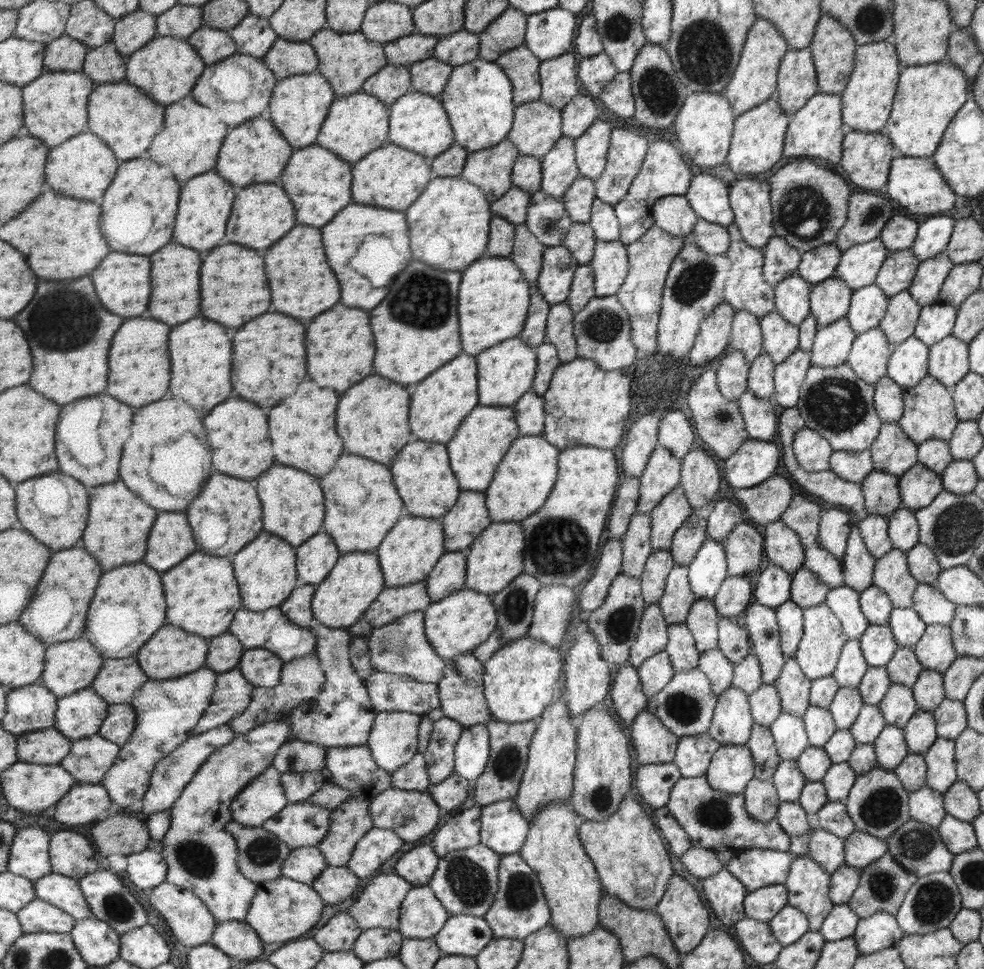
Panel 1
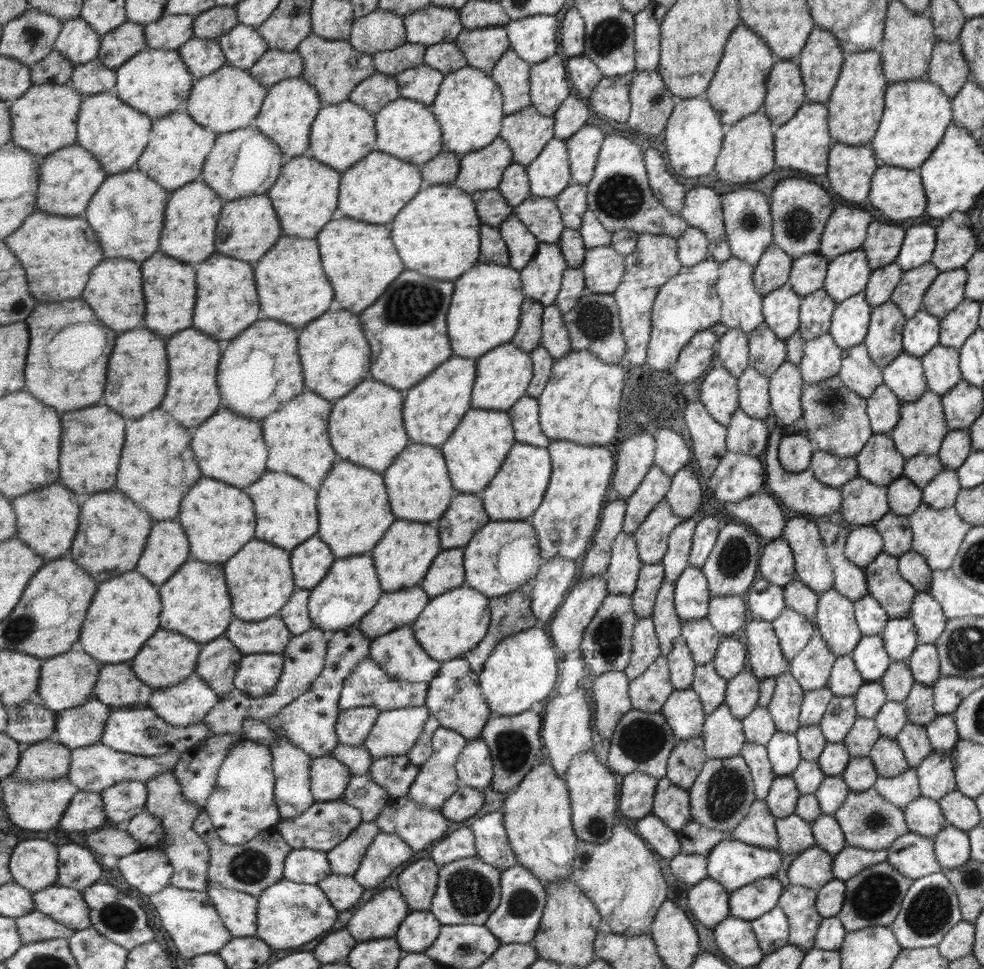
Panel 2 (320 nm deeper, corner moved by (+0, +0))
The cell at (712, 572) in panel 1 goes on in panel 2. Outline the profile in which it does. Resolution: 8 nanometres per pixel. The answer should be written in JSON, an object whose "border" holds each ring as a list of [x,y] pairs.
{"border":[[[689,565],[676,582],[676,609],[683,624],[686,620],[708,618],[712,600],[708,578],[702,568]]]}

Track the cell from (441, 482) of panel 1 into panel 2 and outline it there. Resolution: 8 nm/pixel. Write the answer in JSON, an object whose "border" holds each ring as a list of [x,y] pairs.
{"border":[[[421,444],[409,446],[409,450],[405,450],[405,454],[401,454],[401,458],[397,458],[397,462],[387,470],[385,482],[389,486],[393,512],[405,520],[417,520],[417,522],[439,520],[455,496],[455,488],[451,484],[445,458],[433,446],[421,446]]]}

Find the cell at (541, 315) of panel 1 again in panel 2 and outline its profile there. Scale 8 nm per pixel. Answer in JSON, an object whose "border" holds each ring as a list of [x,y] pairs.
{"border":[[[527,298],[522,305],[522,318],[520,329],[513,338],[512,343],[526,351],[533,351],[542,344],[542,322],[545,305],[541,302]]]}

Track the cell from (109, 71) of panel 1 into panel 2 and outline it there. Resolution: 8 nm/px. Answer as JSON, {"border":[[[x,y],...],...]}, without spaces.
{"border":[[[96,58],[87,64],[76,65],[70,84],[77,92],[87,96],[112,92],[117,81],[116,70]]]}

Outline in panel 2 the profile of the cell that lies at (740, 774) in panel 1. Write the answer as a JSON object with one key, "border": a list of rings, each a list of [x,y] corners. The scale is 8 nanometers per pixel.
{"border":[[[739,754],[731,758],[709,759],[689,791],[694,820],[724,832],[737,828],[755,799],[749,769]]]}

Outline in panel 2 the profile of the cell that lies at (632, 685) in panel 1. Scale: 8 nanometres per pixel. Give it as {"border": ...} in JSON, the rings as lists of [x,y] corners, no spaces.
{"border":[[[612,671],[593,682],[594,724],[603,740],[610,740],[619,721],[633,710],[629,677],[624,671]]]}

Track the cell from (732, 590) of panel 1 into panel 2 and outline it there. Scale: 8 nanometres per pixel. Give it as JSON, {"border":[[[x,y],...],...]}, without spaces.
{"border":[[[741,595],[717,596],[710,601],[708,619],[723,636],[735,636],[735,632],[743,626],[743,612],[745,606]]]}

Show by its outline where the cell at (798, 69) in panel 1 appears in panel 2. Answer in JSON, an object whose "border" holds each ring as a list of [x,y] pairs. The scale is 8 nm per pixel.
{"border":[[[789,60],[775,61],[767,78],[767,92],[763,114],[773,119],[773,124],[783,125],[805,102],[802,78],[797,64]]]}

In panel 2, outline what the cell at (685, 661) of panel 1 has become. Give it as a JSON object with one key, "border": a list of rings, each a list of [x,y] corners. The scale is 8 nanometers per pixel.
{"border":[[[685,637],[676,638],[673,650],[667,657],[673,686],[677,690],[691,688],[696,678],[697,664]]]}

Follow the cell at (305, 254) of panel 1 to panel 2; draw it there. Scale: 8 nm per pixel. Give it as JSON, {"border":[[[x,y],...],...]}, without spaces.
{"border":[[[283,236],[261,262],[257,262],[257,288],[261,294],[261,308],[271,320],[293,326],[307,326],[331,308],[333,286],[325,276],[317,240],[303,240]]]}

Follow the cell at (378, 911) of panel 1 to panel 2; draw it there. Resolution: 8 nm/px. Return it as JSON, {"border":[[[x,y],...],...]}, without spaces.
{"border":[[[381,887],[367,900],[369,902],[353,914],[344,928],[351,932],[357,943],[395,938],[411,910],[401,890]]]}

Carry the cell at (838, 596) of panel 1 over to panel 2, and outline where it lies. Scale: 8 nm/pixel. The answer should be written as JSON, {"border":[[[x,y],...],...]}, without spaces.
{"border":[[[831,588],[818,594],[814,622],[835,657],[850,654],[862,635],[854,619],[854,601]]]}

